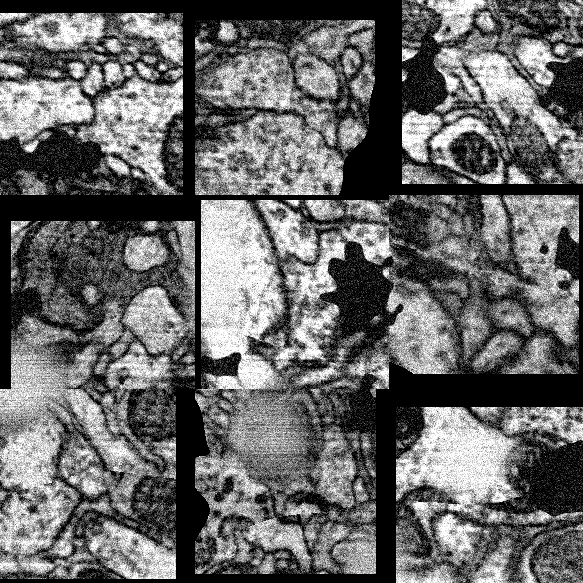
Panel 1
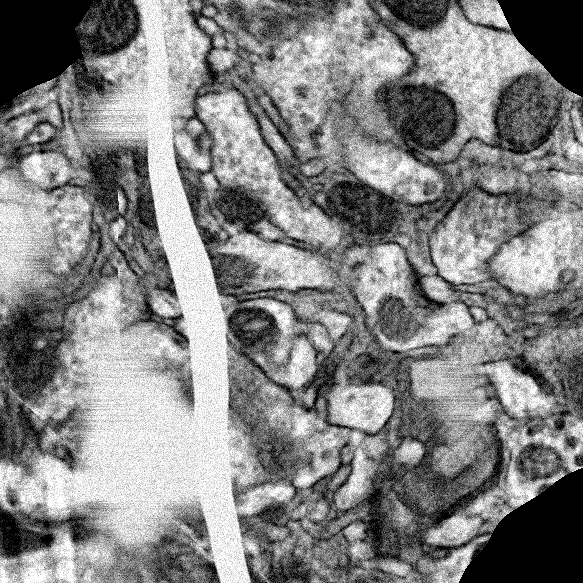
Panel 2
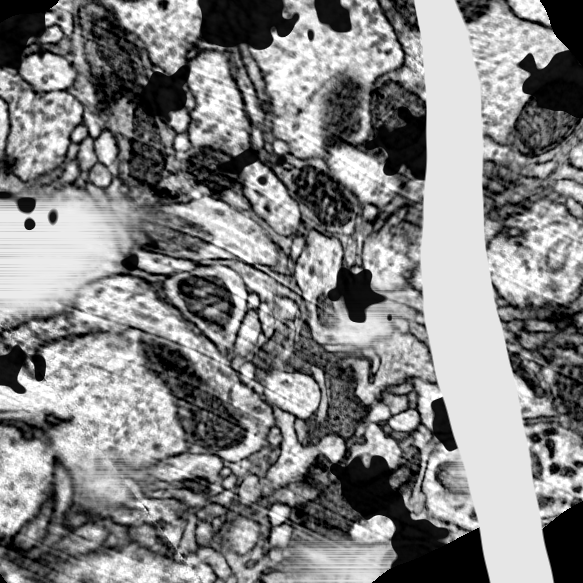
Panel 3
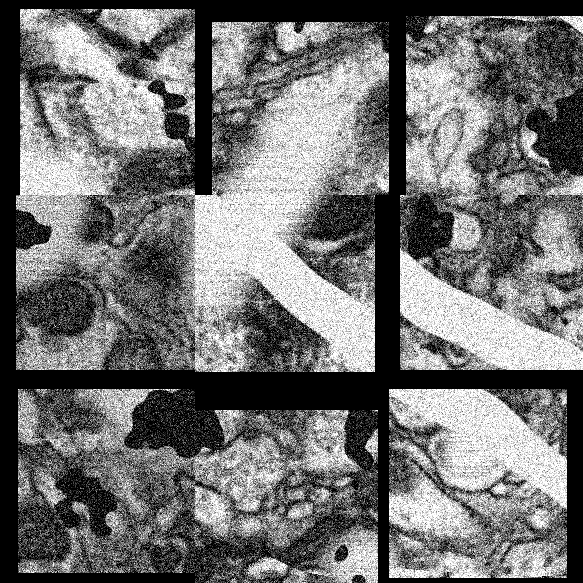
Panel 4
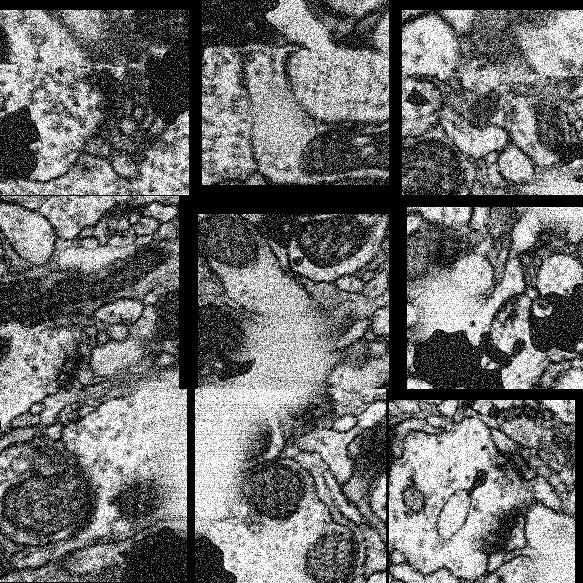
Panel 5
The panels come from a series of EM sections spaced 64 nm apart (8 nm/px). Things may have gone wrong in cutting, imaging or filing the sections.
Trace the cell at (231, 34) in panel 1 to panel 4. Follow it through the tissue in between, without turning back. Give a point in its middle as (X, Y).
(296, 511)

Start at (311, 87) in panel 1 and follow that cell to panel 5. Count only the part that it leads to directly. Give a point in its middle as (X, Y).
(30, 236)

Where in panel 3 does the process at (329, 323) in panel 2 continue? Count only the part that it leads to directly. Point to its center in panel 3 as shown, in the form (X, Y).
(285, 308)

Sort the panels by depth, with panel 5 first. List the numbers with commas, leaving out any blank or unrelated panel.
5, 4, 3, 2, 1

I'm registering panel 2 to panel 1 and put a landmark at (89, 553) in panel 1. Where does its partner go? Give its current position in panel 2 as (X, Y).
(407, 206)

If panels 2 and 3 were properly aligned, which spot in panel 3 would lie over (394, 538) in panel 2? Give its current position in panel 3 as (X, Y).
(315, 526)

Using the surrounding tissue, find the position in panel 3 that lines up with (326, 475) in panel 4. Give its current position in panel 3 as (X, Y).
(87, 197)

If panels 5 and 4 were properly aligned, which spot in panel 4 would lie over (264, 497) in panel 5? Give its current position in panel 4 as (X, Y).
(56, 314)

